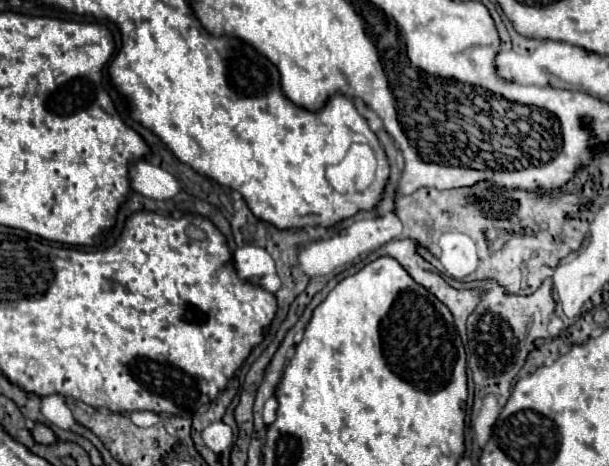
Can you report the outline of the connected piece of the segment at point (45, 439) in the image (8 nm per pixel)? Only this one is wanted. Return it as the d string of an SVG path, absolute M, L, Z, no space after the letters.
M35 423L35 427L33 427L33 437L35 437L35 441L37 443L55 443L55 435L53 435L53 431L47 427L47 425L43 425L43 423Z

